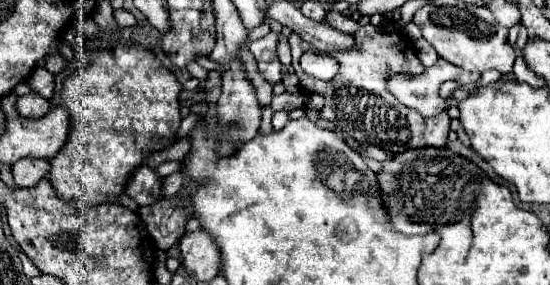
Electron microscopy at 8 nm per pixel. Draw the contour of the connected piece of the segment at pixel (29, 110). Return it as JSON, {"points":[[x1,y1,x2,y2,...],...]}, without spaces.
{"points":[[35,91,23,95,17,99,17,113,21,117,27,117,27,119,39,119,43,117,45,113,49,111,49,103,47,99,43,99,41,95,37,95]]}

